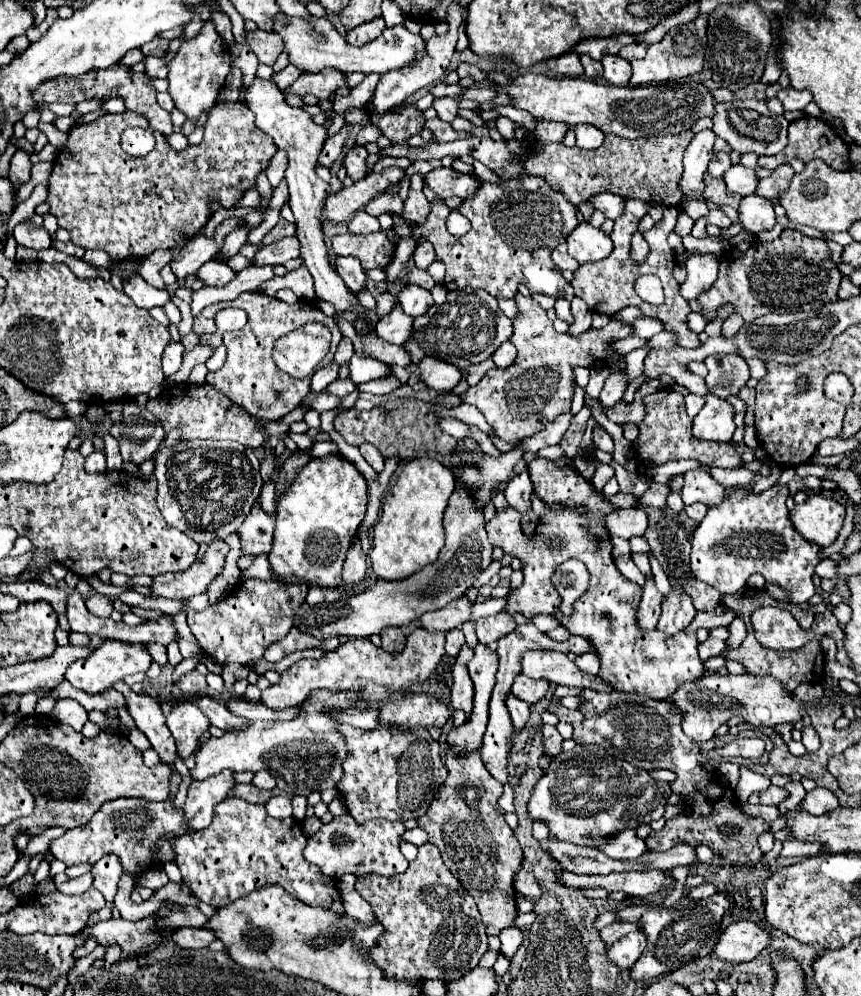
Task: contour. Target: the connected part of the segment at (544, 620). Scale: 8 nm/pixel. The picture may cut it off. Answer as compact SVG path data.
M534 616L532 618L532 622L538 626L538 630L540 632L548 632L548 630L552 630L552 628L558 628L560 626L560 622L554 618L554 616Z

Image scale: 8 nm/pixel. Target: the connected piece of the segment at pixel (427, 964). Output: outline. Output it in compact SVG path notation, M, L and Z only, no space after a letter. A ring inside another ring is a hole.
M434 844L420 846L416 860L400 876L360 876L356 892L372 906L384 926L384 932L368 950L368 958L382 968L384 976L392 976L394 980L458 980L476 968L480 956L488 950L474 898L440 860Z

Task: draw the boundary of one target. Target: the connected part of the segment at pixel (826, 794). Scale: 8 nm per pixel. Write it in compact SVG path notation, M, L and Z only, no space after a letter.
M814 788L814 790L806 792L806 796L800 802L800 806L808 814L820 816L820 814L826 814L826 812L836 810L838 808L838 798L830 790L826 790L826 788Z

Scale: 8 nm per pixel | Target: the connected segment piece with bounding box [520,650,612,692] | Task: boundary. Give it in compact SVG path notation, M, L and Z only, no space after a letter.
M524 652L522 674L528 678L546 678L552 684L590 688L596 692L612 692L612 688L600 678L582 672L566 654L560 652Z

